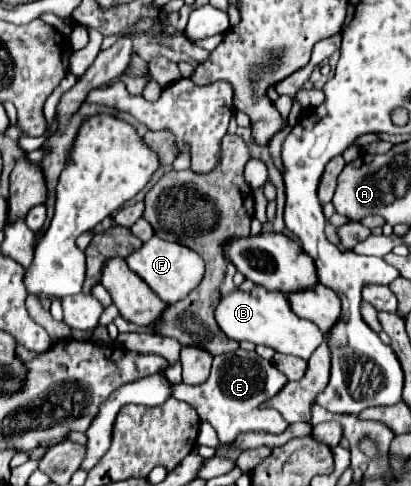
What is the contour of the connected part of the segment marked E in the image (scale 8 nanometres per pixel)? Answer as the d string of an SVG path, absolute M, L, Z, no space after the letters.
M232 351L232 353L222 353L214 357L210 377L200 383L200 385L186 385L186 383L176 383L172 385L172 395L180 401L190 403L202 421L208 421L216 433L220 445L236 441L238 435L242 433L252 433L252 431L266 431L266 433L282 433L288 423L280 417L278 411L270 409L258 409L258 405L270 397L274 397L284 383L288 383L286 375L280 373L270 361L262 359L256 351Z

